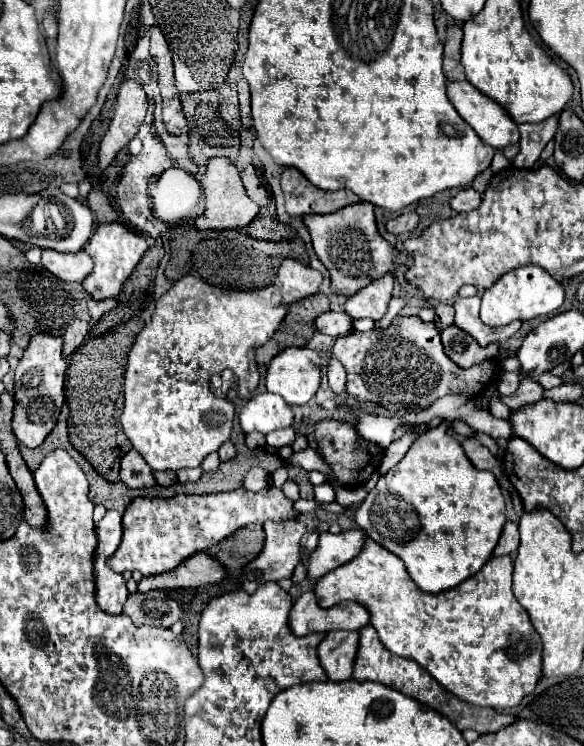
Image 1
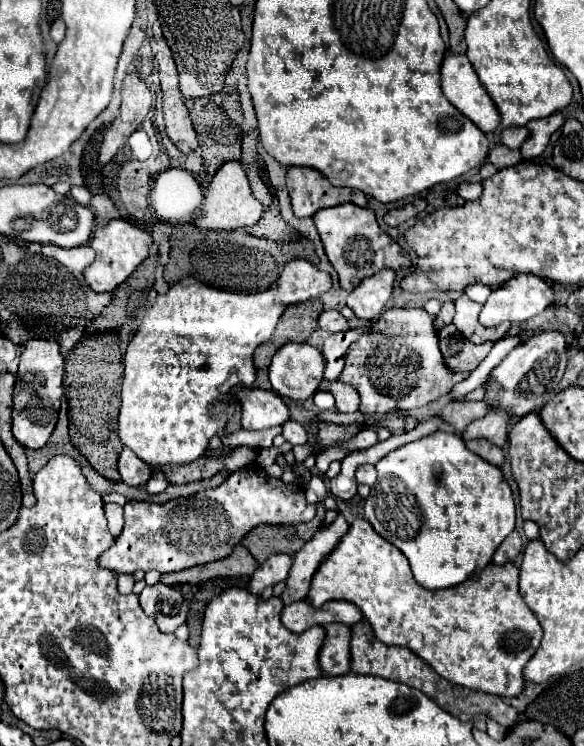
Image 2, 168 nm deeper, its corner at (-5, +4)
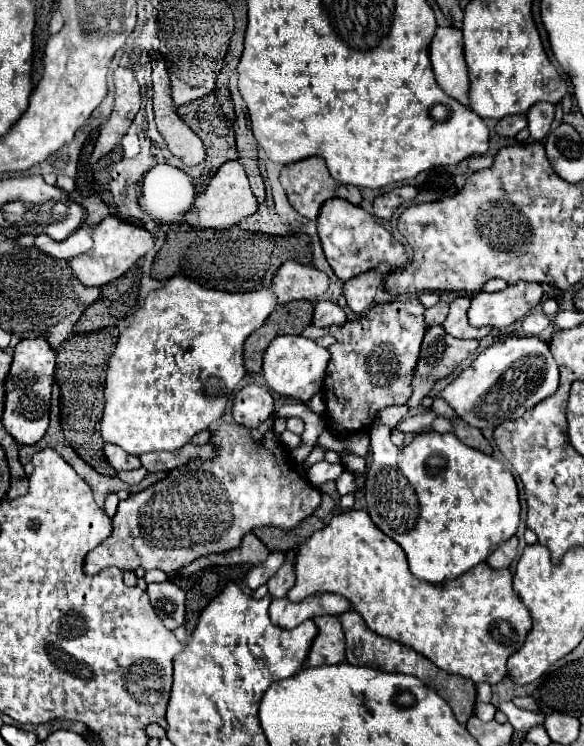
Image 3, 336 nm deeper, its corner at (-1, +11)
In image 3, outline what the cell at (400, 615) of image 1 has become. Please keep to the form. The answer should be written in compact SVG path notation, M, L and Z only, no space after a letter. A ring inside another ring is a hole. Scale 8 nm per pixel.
M357 509L335 515L325 529L315 531L309 541L299 547L295 573L297 583L287 593L293 603L299 603L315 593L343 595L351 601L353 609L359 611L371 631L419 651L443 671L463 675L475 683L499 683L507 675L507 659L523 647L525 637L531 631L529 609L515 595L513 575L509 569L493 569L487 563L479 563L455 581L439 585L419 581L417 577L411 577L407 557L400 545L395 545L395 541L391 541L385 533L379 533L371 517Z

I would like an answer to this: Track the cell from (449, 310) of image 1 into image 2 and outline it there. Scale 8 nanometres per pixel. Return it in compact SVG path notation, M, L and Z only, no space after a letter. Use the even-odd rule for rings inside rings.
M443 302L439 314L435 316L435 326L437 326L437 328L443 328L443 326L451 324L453 316L455 316L455 304L453 304L453 302Z

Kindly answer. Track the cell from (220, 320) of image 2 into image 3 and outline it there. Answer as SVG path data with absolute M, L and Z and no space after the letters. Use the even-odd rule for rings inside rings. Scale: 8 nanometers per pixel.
M183 275L171 277L161 289L151 291L131 325L121 331L105 377L105 409L101 437L131 455L149 451L177 451L191 437L221 419L235 385L245 377L243 343L257 331L277 301L269 287L245 293L207 289Z

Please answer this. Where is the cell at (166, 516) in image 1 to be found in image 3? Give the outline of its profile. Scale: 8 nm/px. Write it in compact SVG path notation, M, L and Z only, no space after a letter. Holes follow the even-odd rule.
M271 419L257 429L243 429L239 425L223 423L219 431L211 435L211 441L215 441L221 449L217 459L191 461L189 465L183 465L183 471L171 471L171 475L165 481L159 481L157 485L141 493L133 493L125 501L119 501L119 509L113 517L111 537L107 537L107 541L97 545L85 557L87 575L95 575L105 567L119 567L121 571L135 571L137 567L143 567L173 573L199 557L239 547L243 535L255 527L273 525L291 529L317 509L321 493L307 481L301 481L301 477L293 471L289 453L281 445L277 447L273 439Z

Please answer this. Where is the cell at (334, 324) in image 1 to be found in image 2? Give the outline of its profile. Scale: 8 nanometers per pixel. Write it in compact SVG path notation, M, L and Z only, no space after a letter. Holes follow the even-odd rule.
M325 310L319 316L319 326L327 332L343 332L349 328L349 322L341 316L339 310Z

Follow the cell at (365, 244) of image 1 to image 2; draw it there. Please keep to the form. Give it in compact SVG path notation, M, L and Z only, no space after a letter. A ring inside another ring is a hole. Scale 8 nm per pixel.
M341 204L341 206L327 208L327 210L319 210L313 216L313 220L319 230L325 252L329 256L329 262L339 274L339 282L343 290L353 290L361 278L373 276L383 268L401 270L401 268L411 266L409 256L389 234L385 234L379 228L375 214L369 208L359 208L355 204Z

